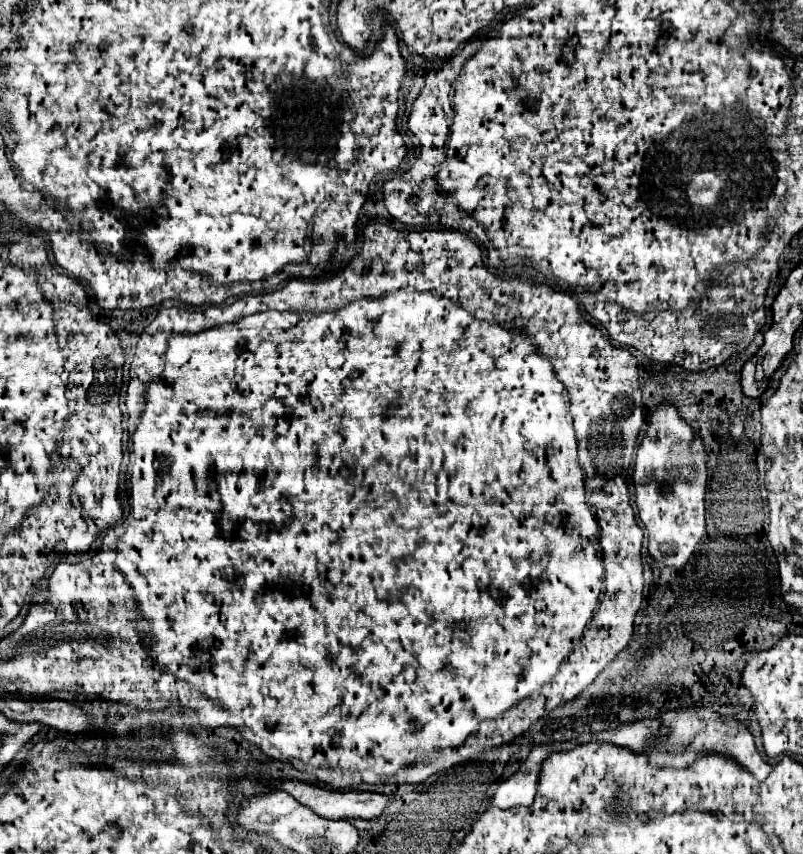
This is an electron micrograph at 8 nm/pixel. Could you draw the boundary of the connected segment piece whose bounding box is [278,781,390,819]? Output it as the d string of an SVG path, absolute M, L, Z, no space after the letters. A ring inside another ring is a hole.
M284 781L278 789L288 791L302 805L312 807L314 813L326 819L378 819L390 797L372 791L328 791L306 785L302 781Z

